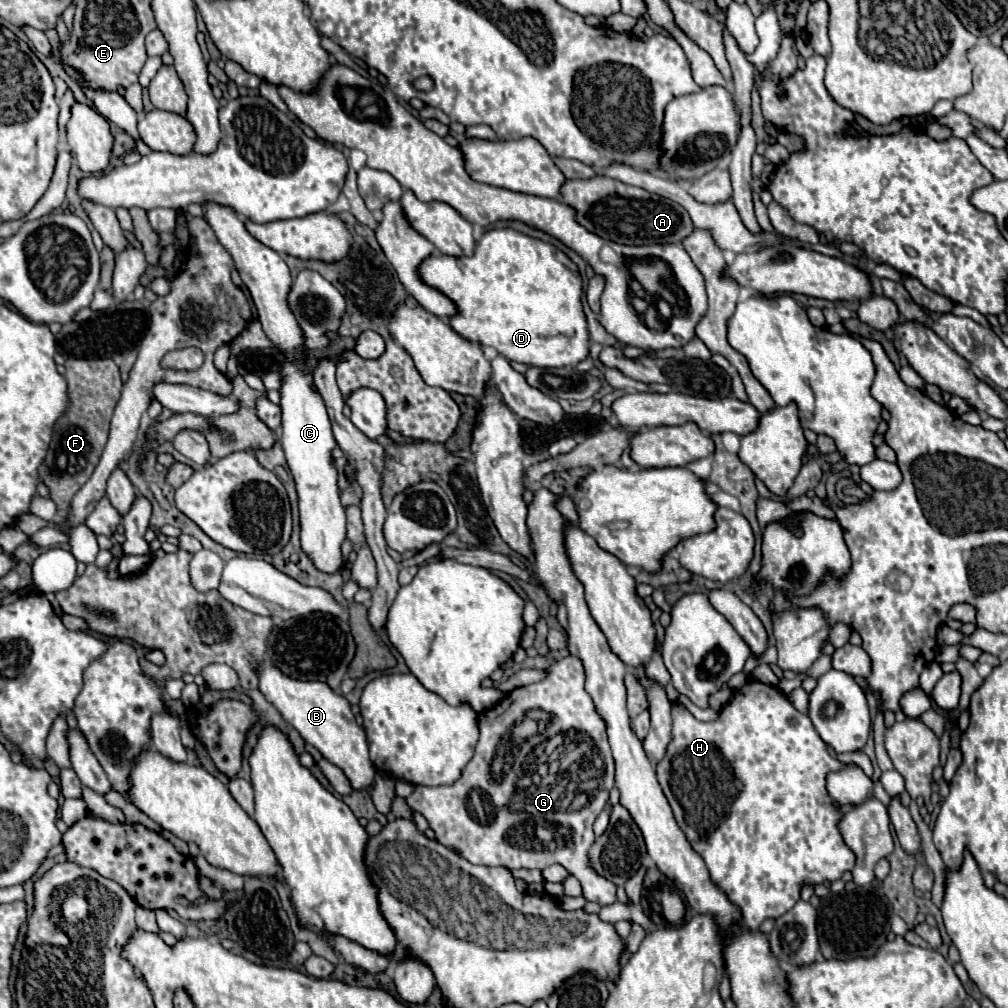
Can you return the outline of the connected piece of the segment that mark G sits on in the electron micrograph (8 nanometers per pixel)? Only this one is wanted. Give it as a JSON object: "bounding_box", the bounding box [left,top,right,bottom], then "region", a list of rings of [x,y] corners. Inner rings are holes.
{"bounding_box":[406,656,618,906],"region":[[[566,656],[562,660],[556,660],[552,662],[548,668],[546,668],[546,678],[534,682],[534,684],[528,684],[528,686],[522,686],[522,688],[516,688],[512,690],[506,698],[502,698],[502,702],[498,702],[494,708],[486,710],[480,714],[478,718],[478,726],[480,726],[480,740],[478,740],[478,746],[476,746],[476,752],[474,752],[474,758],[464,766],[460,778],[450,784],[450,786],[416,786],[414,792],[406,798],[408,806],[414,810],[414,812],[420,812],[430,828],[436,832],[436,840],[440,844],[444,844],[446,848],[452,848],[456,854],[464,856],[464,860],[472,862],[472,864],[484,864],[484,866],[508,866],[508,868],[546,868],[548,864],[562,864],[572,876],[576,876],[580,882],[582,882],[582,888],[584,888],[584,898],[588,902],[596,902],[598,906],[610,906],[614,902],[618,902],[616,898],[616,886],[598,876],[590,866],[588,866],[588,850],[594,842],[594,832],[592,832],[592,824],[596,820],[596,816],[604,810],[604,806],[608,804],[608,794],[614,786],[614,760],[612,760],[612,752],[610,752],[610,746],[608,746],[608,736],[604,732],[604,720],[600,720],[600,714],[596,712],[596,706],[592,704],[592,698],[588,696],[586,688],[584,688],[584,666],[580,664],[580,660],[576,660],[576,656]],[[528,712],[542,712],[544,718],[538,720],[538,726],[536,726],[536,732],[526,736],[520,744],[512,744],[512,728],[518,726],[526,716]]]}

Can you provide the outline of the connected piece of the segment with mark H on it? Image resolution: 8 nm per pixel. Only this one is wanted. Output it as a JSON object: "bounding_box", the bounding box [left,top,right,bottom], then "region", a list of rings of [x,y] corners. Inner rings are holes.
{"bounding_box":[656,680,854,930],"region":[[[748,680],[748,684],[744,684],[740,690],[734,692],[734,698],[720,710],[720,716],[716,722],[700,722],[696,720],[688,710],[684,708],[678,708],[674,706],[672,708],[672,718],[674,718],[674,728],[672,728],[672,742],[668,744],[668,750],[666,750],[666,758],[656,764],[656,774],[658,774],[658,780],[660,780],[660,786],[674,810],[674,816],[676,816],[676,822],[678,826],[684,830],[688,842],[692,844],[692,848],[704,858],[706,866],[708,866],[708,872],[710,872],[710,878],[728,894],[728,898],[742,910],[742,920],[746,922],[746,926],[750,926],[752,930],[756,930],[766,918],[778,918],[782,916],[784,912],[788,912],[798,900],[800,900],[800,886],[802,884],[822,884],[824,880],[828,882],[834,882],[838,878],[842,878],[844,872],[852,870],[854,868],[854,854],[852,850],[844,844],[836,824],[842,816],[842,812],[836,810],[836,802],[830,800],[828,792],[826,792],[826,774],[832,772],[832,770],[840,770],[844,768],[844,764],[834,758],[830,752],[828,752],[828,746],[820,740],[820,736],[816,734],[810,718],[802,712],[798,712],[790,700],[774,686],[768,686],[768,684],[762,684],[758,680]],[[794,718],[796,720],[796,726],[790,726],[788,720]]]}

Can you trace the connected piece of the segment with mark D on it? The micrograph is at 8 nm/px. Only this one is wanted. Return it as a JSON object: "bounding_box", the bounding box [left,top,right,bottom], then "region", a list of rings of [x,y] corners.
{"bounding_box":[418,228,588,368],"region":[[[492,228],[484,232],[472,256],[456,258],[434,252],[418,266],[418,274],[424,284],[436,288],[454,302],[456,314],[448,316],[448,322],[470,342],[492,346],[508,360],[540,368],[576,366],[588,356],[588,330],[580,302],[582,278],[576,264],[548,242],[530,238],[512,228]]]}

